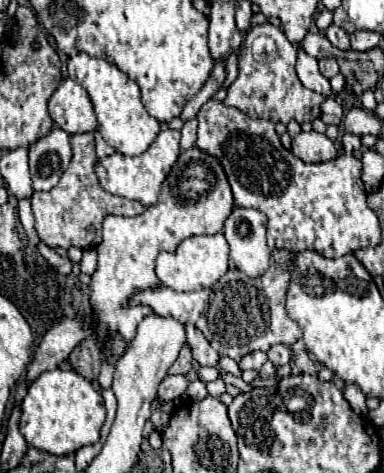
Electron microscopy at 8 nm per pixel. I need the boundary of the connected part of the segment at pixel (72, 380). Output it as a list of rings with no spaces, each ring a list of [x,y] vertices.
[[[51,370],[43,372],[31,386],[21,402],[19,430],[27,444],[45,450],[55,456],[69,456],[81,446],[91,446],[101,436],[105,422],[105,406],[101,394],[91,386],[89,380],[73,370]]]

